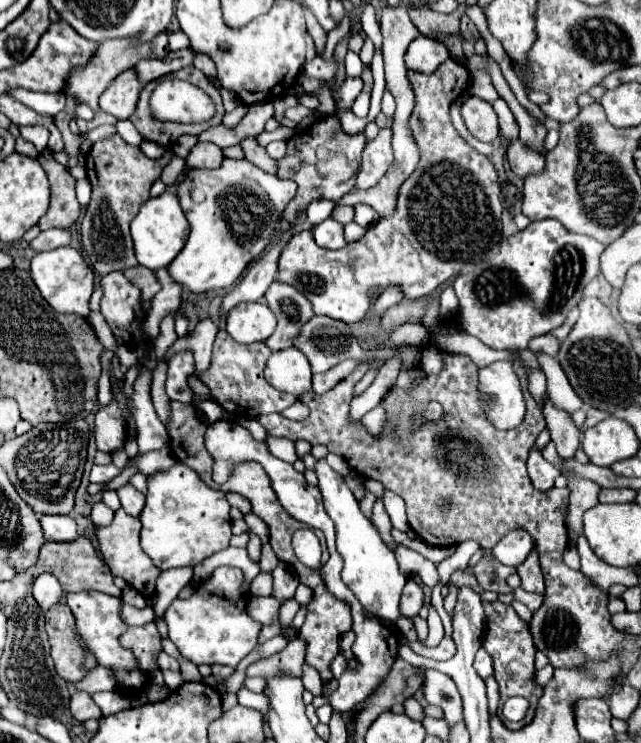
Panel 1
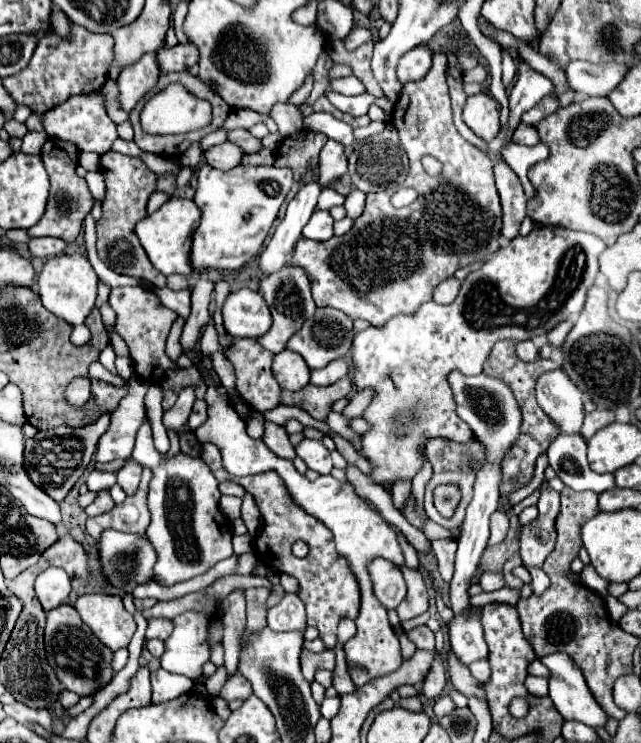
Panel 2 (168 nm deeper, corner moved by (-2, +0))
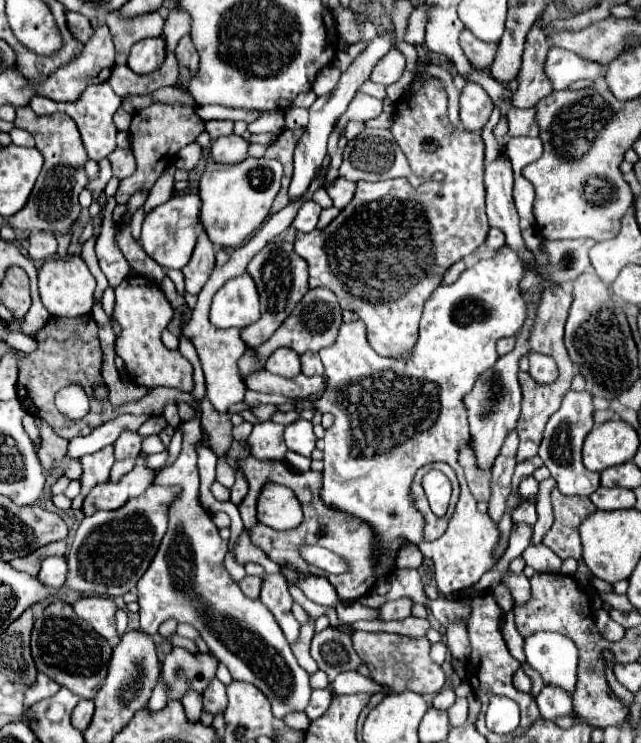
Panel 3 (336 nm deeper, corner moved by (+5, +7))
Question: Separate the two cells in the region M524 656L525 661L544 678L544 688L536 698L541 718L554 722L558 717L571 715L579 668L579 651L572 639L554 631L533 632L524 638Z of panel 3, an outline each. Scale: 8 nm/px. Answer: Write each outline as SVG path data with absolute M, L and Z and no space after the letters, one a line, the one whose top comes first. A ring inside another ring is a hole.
M541 630L524 638L525 661L539 671L547 685L574 692L579 668L579 651L564 634Z
M545 684L537 695L536 704L541 718L554 722L558 717L572 714L573 692Z

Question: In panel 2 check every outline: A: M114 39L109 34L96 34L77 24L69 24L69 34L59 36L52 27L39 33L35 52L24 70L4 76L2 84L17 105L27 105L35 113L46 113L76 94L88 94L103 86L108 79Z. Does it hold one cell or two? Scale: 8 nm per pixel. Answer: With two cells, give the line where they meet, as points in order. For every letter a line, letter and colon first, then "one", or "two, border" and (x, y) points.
A: one

